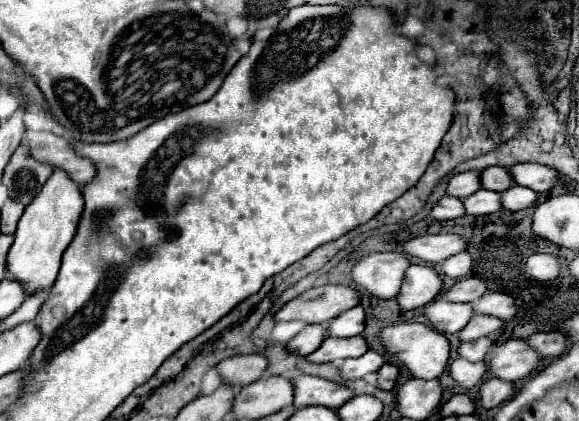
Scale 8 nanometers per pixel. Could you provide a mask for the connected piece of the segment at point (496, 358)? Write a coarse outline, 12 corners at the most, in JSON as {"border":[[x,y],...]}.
{"border":[[527,341],[493,347],[491,377],[519,381],[537,369],[539,353]]}

